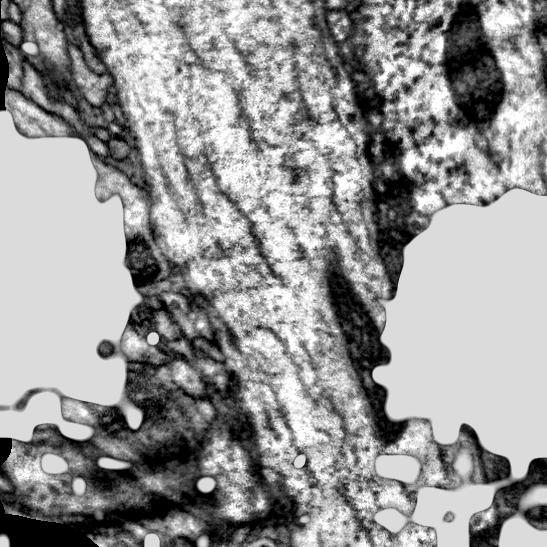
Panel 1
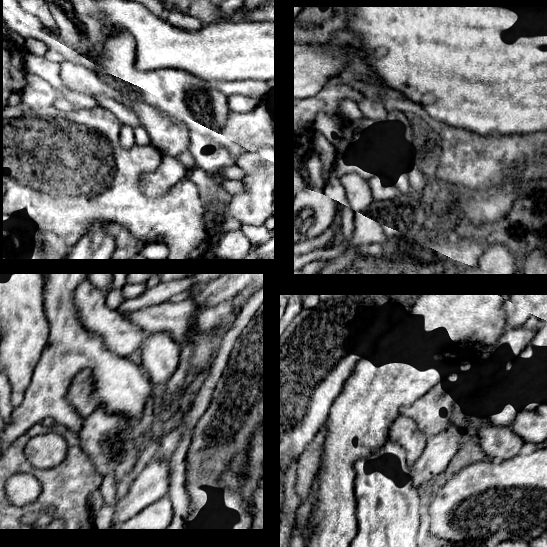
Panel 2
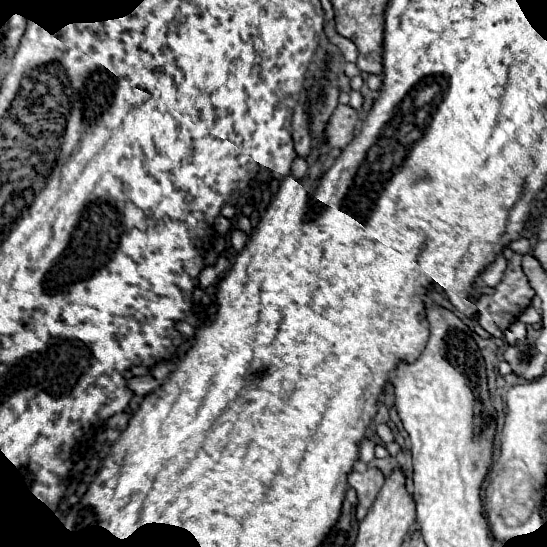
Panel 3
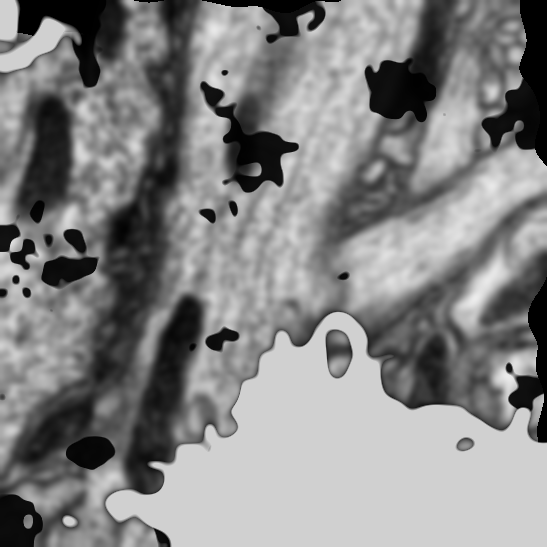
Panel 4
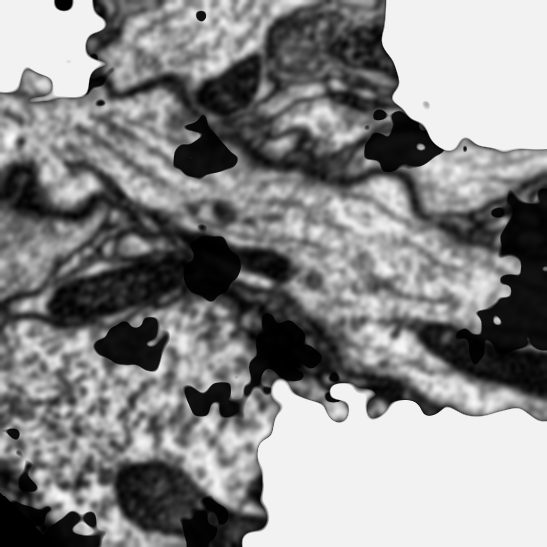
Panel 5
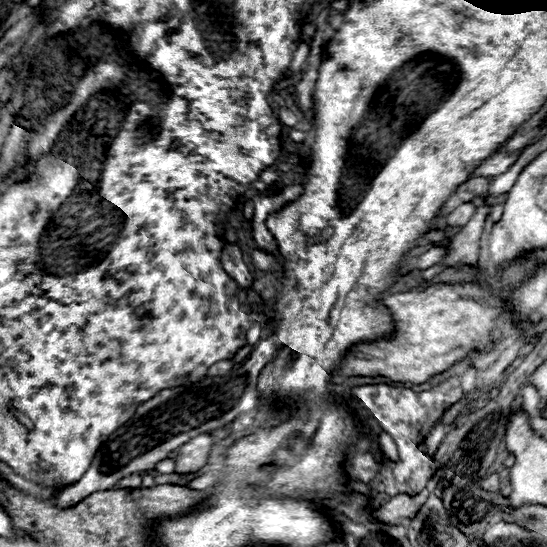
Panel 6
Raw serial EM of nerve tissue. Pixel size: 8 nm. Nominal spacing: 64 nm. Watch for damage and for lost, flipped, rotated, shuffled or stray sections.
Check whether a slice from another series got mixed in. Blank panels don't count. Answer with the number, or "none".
2

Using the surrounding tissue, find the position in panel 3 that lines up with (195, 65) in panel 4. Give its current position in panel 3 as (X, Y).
(153, 414)

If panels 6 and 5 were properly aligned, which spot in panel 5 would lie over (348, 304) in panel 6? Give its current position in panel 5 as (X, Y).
(376, 233)

